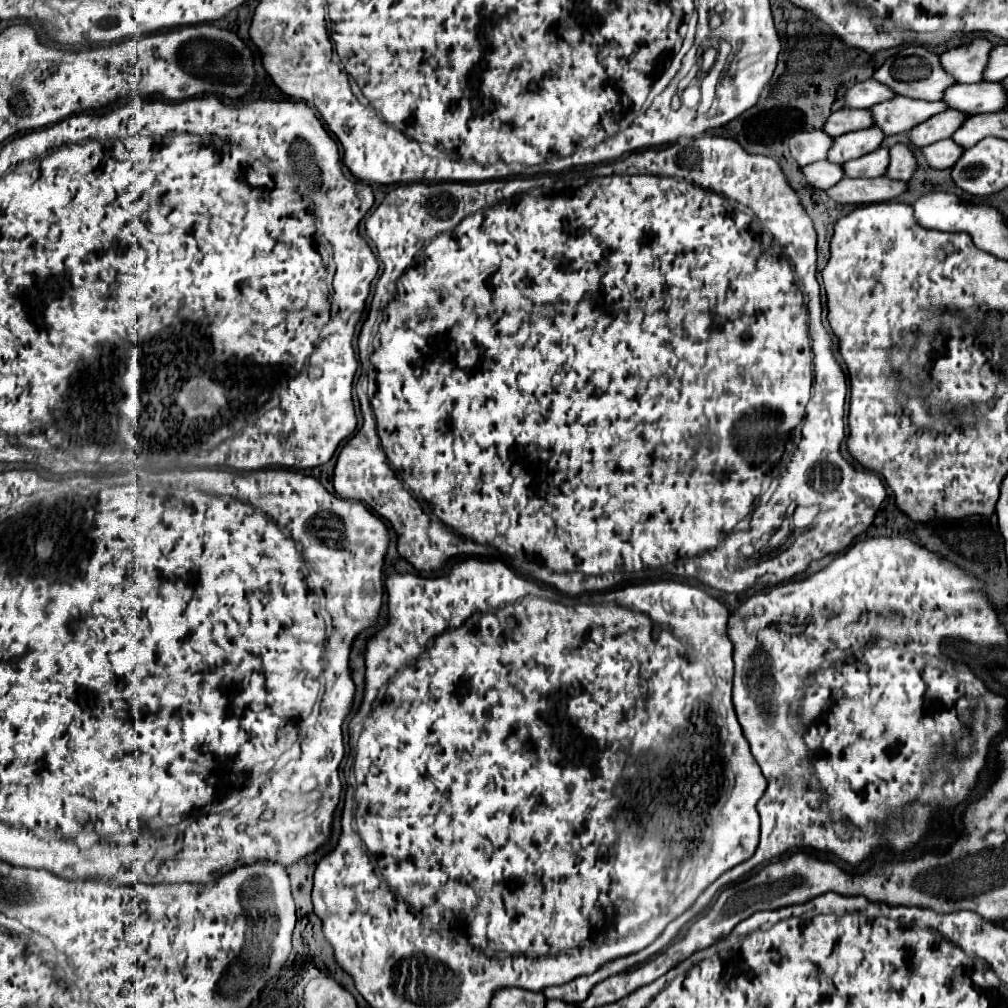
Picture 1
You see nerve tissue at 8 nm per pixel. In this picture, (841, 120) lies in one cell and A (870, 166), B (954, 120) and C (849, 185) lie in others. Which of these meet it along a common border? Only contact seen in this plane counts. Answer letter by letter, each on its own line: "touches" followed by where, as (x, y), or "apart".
A: apart
B: apart
C: apart

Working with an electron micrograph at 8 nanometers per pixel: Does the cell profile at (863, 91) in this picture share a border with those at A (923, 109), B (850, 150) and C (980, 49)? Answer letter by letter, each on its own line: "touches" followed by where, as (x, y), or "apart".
A: touches (882, 101)
B: apart
C: apart

